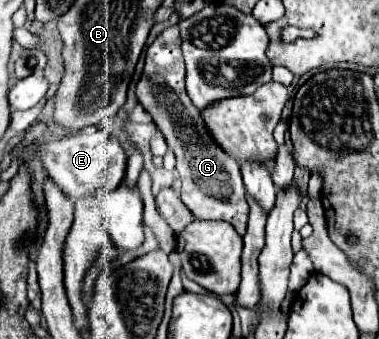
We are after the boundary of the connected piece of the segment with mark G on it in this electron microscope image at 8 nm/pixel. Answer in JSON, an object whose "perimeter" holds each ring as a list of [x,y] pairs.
{"perimeter":[[[178,26],[166,28],[146,50],[146,64],[142,78],[136,86],[138,102],[152,116],[154,124],[164,134],[168,148],[176,154],[176,170],[182,180],[182,202],[196,220],[226,220],[240,236],[246,234],[248,202],[240,176],[240,166],[232,156],[226,156],[218,144],[206,136],[202,120],[198,120],[198,108],[184,88],[184,58],[180,48]]]}

